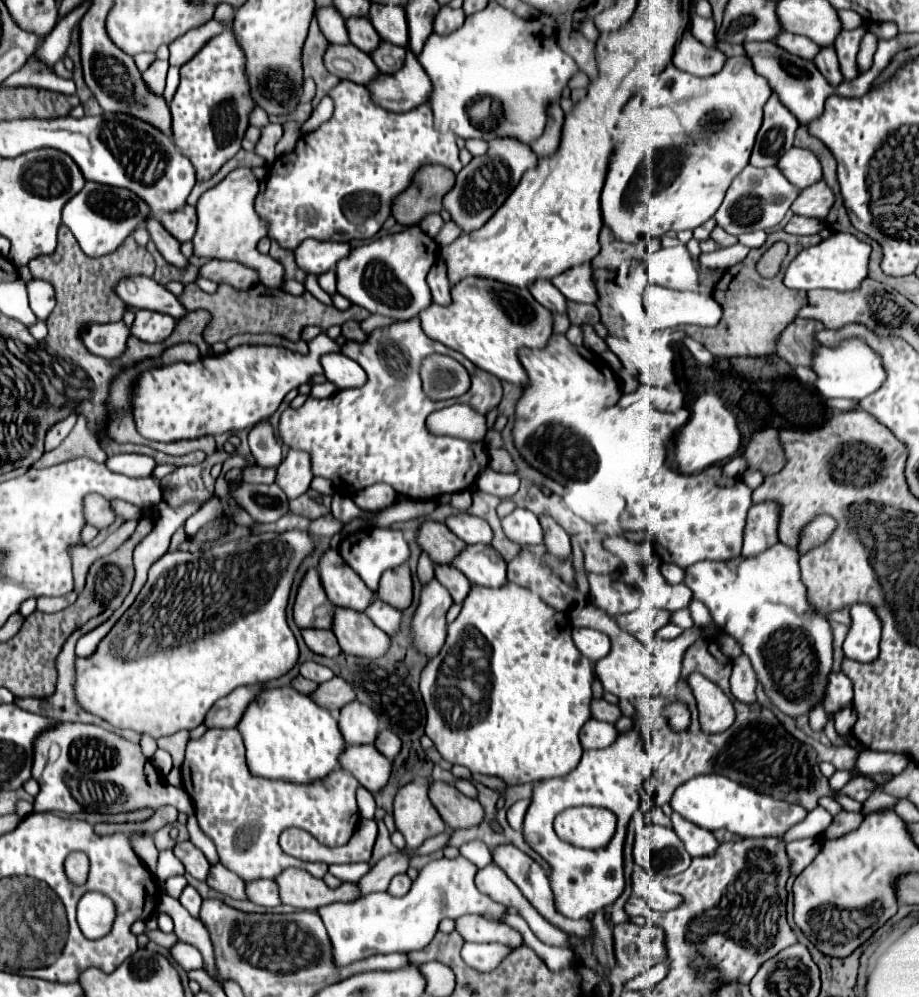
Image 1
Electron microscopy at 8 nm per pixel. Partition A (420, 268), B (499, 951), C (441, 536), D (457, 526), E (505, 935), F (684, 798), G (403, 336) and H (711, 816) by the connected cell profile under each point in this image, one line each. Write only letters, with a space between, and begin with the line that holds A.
A
B
C
D
E
F H
G

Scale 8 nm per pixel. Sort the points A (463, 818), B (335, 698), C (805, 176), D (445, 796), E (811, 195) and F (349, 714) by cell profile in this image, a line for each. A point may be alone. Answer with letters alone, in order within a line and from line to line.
A D
B
C
E
F

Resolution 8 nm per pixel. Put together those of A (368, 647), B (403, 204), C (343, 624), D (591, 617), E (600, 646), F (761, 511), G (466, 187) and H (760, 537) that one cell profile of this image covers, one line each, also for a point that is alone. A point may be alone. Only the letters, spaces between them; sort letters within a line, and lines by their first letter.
A C
B
D
E
F H
G

